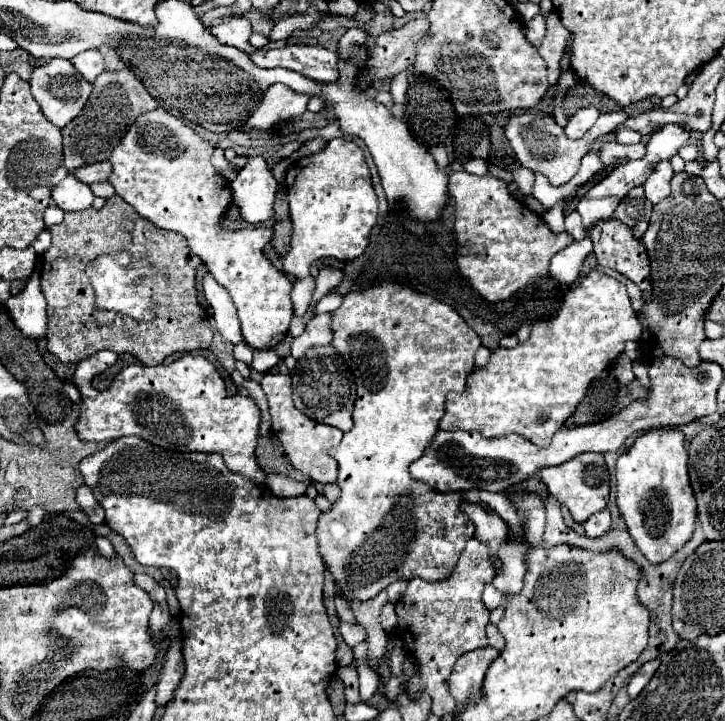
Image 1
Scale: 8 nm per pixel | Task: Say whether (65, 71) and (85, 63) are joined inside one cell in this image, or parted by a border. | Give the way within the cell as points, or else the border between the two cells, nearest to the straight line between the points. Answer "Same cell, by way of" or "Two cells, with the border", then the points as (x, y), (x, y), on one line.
Two cells, with the border (70, 59), (77, 72), (83, 78), (86, 78), (87, 82), (92, 83)

